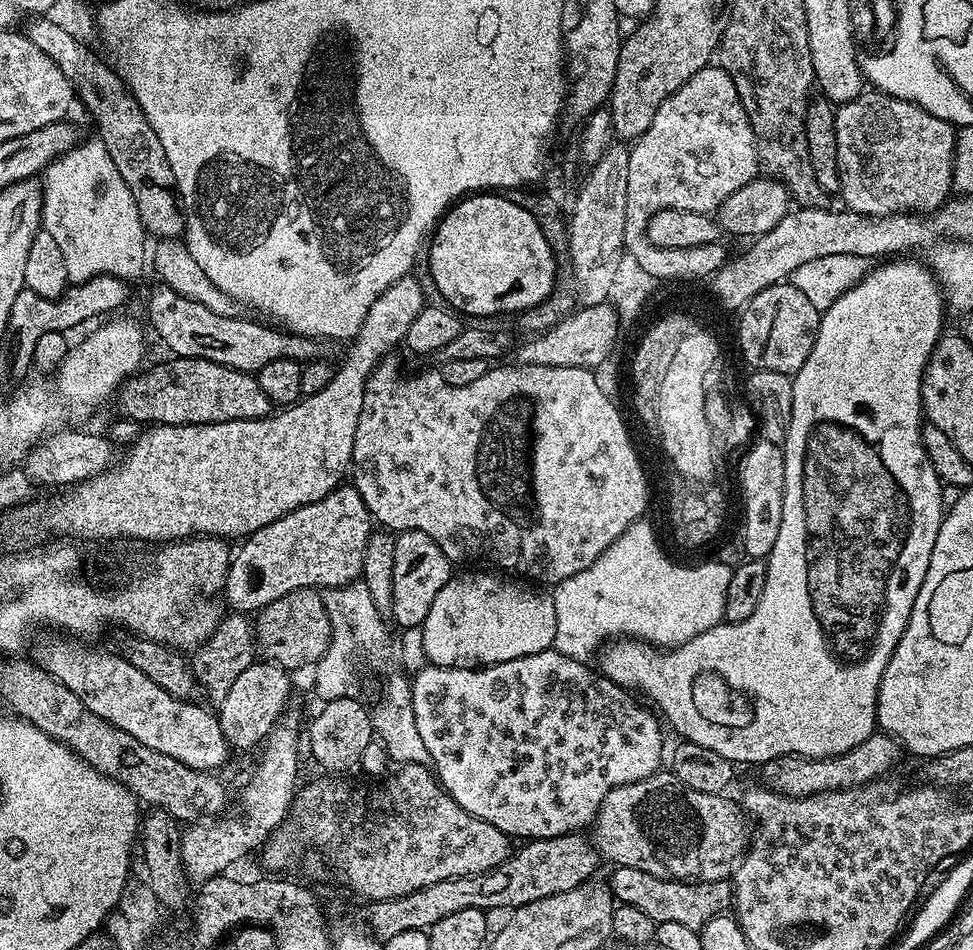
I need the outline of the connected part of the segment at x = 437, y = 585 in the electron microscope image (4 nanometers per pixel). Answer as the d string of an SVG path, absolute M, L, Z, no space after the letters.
M418 530L399 533L394 546L394 598L391 615L391 619L396 620L397 629L421 627L426 614L430 614L430 606L434 606L438 590L442 590L442 586L446 586L453 575L453 561L442 554L442 546L438 546L430 534L422 534Z

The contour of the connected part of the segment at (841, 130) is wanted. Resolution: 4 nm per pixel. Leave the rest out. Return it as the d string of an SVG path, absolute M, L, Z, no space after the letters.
M866 90L854 102L846 102L835 109L836 121L834 130L838 130L838 174L840 175L839 199L844 199L843 207L849 212L857 212L862 216L889 216L899 212L911 212L913 214L927 214L942 207L953 195L952 167L954 166L954 150L956 149L957 129L947 124L942 118L934 118L926 110L922 110L917 104L906 102L902 98L888 96L884 92Z

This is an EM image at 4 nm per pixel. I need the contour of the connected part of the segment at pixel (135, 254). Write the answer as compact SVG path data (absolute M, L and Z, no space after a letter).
M98 138L85 139L79 146L70 149L52 161L42 173L44 189L43 231L58 241L62 258L66 262L66 274L72 284L82 284L95 276L116 276L119 280L131 281L140 272L140 259L145 259L144 240L146 233L140 225L140 215L134 206L130 186L122 182L118 166L110 159L106 146Z

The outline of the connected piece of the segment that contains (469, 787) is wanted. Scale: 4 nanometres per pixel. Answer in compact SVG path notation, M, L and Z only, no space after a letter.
M550 647L545 652L514 658L501 664L489 664L487 668L443 668L437 664L428 664L411 677L414 722L418 722L418 734L422 737L426 750L430 750L430 764L436 779L450 794L450 798L454 798L454 802L462 806L462 810L466 810L471 816L482 818L482 822L490 822L490 826L498 826L498 830L502 830L510 838L524 836L520 838L530 841L567 836L579 833L593 823L601 802L615 787L650 778L661 771L663 764L660 763L663 760L665 763L666 760L665 729L662 726L660 729L655 718L635 700L637 697L629 689L619 688L603 672L595 667L587 668L588 666L585 661L575 660L556 651L555 647Z

